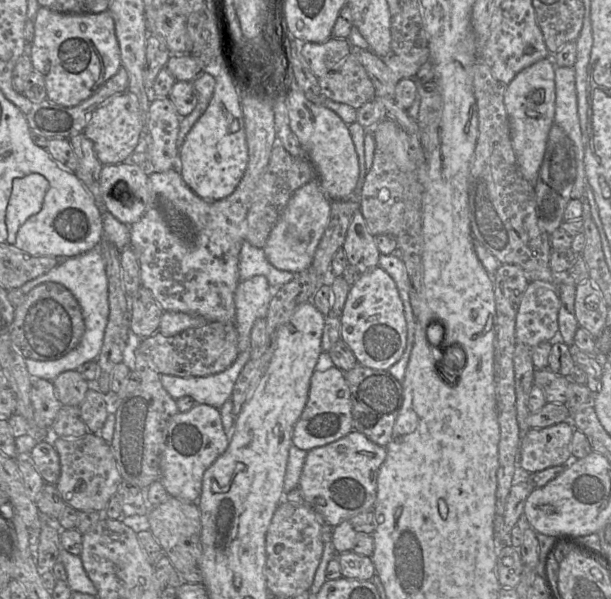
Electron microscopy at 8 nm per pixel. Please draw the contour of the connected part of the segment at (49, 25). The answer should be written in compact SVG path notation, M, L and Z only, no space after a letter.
M40 7L34 20L33 69L45 80L47 99L74 107L94 95L122 67L115 24L109 10L98 14L66 14Z

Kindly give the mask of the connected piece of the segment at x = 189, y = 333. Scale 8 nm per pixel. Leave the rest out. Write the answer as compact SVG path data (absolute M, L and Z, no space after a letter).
M207 322L196 328L189 328L174 336L164 336L159 331L143 338L138 351L146 356L146 360L153 370L163 375L178 377L202 377L220 373L230 367L238 356L238 334L234 323Z

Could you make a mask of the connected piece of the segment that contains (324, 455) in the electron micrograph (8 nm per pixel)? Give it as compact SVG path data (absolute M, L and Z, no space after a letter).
M352 430L341 439L307 452L298 489L305 503L322 521L336 527L362 512L373 510L377 498L378 473L386 458L386 447Z

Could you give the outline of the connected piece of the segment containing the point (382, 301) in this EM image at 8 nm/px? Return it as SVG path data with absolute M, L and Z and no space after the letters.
M380 266L361 274L350 287L340 319L340 338L352 350L358 364L388 370L402 357L407 344L404 306L395 281Z

